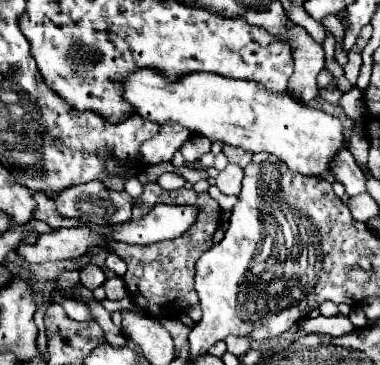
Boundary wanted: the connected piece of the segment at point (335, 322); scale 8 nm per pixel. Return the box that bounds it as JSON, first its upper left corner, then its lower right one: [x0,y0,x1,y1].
[298,315,353,335]

